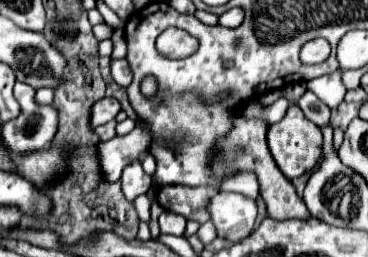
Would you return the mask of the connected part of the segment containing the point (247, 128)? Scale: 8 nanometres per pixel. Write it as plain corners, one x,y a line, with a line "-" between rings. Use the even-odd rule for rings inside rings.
239,110
233,118
233,130
219,142
217,152
215,152
215,170
217,176
225,176
237,170
253,170
259,178
261,184
261,194
267,202
267,210
269,216
273,220
289,220
289,218
297,218
297,220
309,220
309,210
303,202
303,198
295,192
295,186
291,184
291,180
287,180
281,170
277,168
277,164
271,158
271,152
267,148
267,124
261,120
247,120
243,118
243,112

